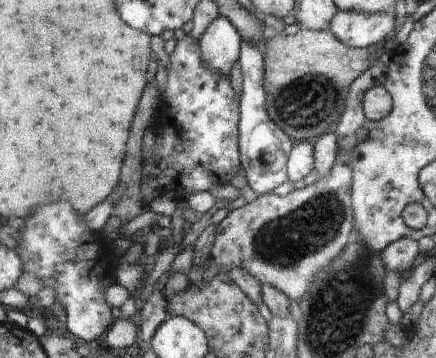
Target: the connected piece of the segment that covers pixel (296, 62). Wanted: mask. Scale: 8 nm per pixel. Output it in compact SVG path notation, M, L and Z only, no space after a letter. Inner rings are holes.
M302 29L294 35L279 34L263 43L264 54L264 90L266 93L266 110L269 117L293 142L315 141L329 131L345 112L345 99L349 85L354 83L363 71L369 67L367 48L352 48L345 45L330 31Z

